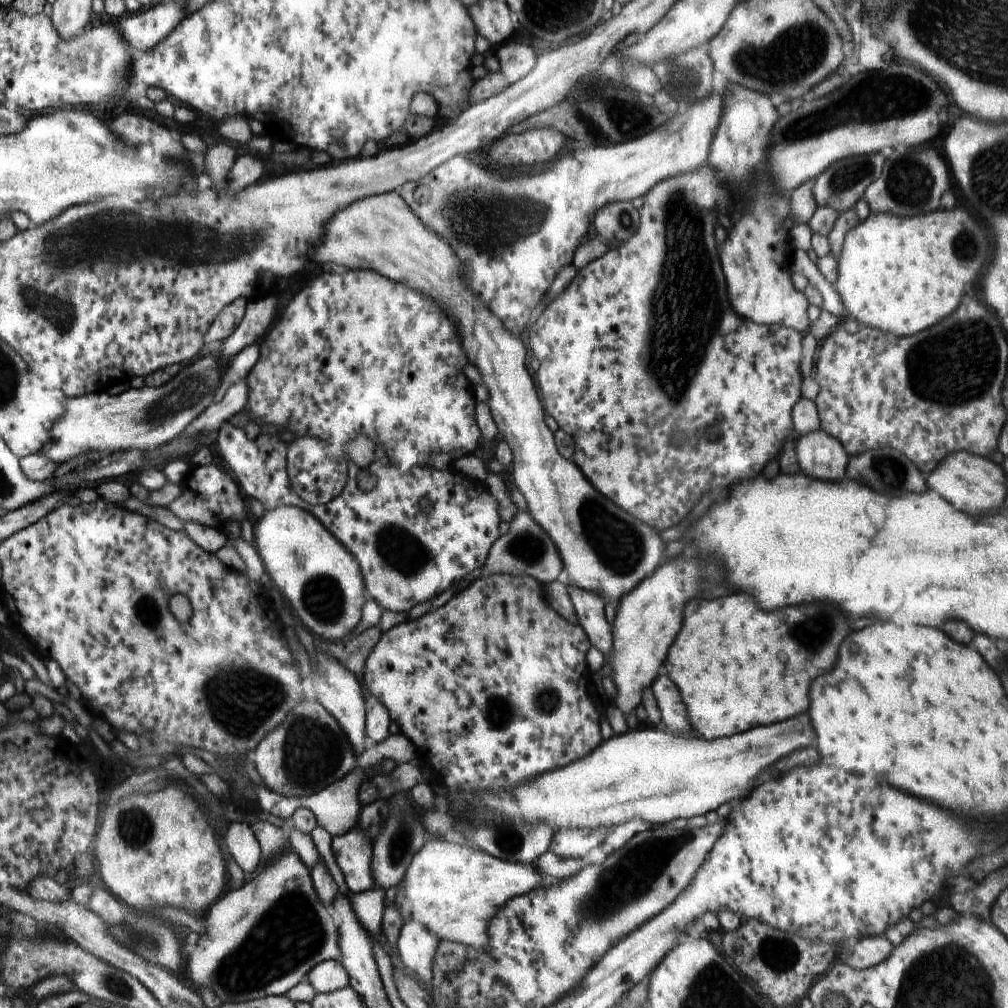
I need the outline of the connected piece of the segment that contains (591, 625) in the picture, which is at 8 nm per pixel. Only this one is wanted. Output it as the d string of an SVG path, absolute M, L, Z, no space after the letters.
M567 585L567 588L579 625L588 636L591 647L598 648L604 658L610 660L612 630L604 613L604 598L588 590L578 590L578 586Z

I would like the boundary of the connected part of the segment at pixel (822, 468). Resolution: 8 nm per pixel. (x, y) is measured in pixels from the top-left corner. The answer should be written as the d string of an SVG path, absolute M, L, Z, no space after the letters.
M820 428L798 436L797 438L797 459L804 474L814 478L826 480L826 482L848 482L844 478L849 457L841 442L830 436L824 429Z

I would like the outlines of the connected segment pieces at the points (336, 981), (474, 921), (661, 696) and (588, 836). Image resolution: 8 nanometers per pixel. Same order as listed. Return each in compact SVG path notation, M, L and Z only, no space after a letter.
M328 960L316 964L308 973L310 986L316 993L328 993L349 986L348 974L342 964L336 960Z
M434 837L427 839L424 846L414 854L397 890L400 890L404 902L410 903L412 916L420 920L439 941L452 941L464 947L474 946L485 952L488 944L488 920L492 922L494 916L498 916L498 910L502 910L506 902L513 901L510 898L518 898L520 894L526 894L534 888L540 890L550 883L546 878L542 878L542 874L538 874L538 868L534 864L510 862L508 859L498 860L482 850L474 850L464 844L450 844L444 839Z
M660 676L656 678L651 688L664 724L674 732L690 730L690 722L686 718L686 706L674 682L668 676Z
M604 826L600 828L562 828L552 836L549 852L560 856L560 858L580 858L583 859L587 854L602 844L604 836L608 834L608 830L604 830Z

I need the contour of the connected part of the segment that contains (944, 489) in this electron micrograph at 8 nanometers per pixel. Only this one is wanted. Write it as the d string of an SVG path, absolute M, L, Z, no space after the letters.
M956 451L946 455L936 468L926 477L928 488L946 498L958 510L980 516L992 508L1000 508L1006 496L1004 472L992 459L966 451Z

